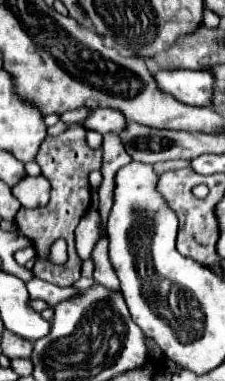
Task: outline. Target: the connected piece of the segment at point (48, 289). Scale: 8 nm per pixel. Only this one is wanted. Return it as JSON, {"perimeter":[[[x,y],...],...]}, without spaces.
{"perimeter":[[[32,278],[26,282],[26,288],[28,288],[28,294],[30,298],[38,298],[38,300],[44,300],[48,306],[56,306],[72,296],[76,296],[80,290],[76,288],[60,288],[56,284],[50,284],[50,282],[44,282],[44,280],[38,280],[38,278]]]}

